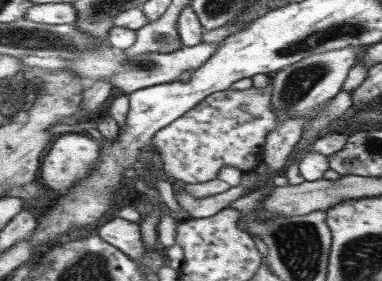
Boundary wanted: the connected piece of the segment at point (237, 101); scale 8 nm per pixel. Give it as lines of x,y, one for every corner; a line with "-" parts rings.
271,76
265,89
223,90
212,93
178,120
162,127
151,145
163,160
163,170
177,184
205,183
219,175
221,167
235,167
243,173
254,171
261,163
267,134
277,126
277,115
271,103

